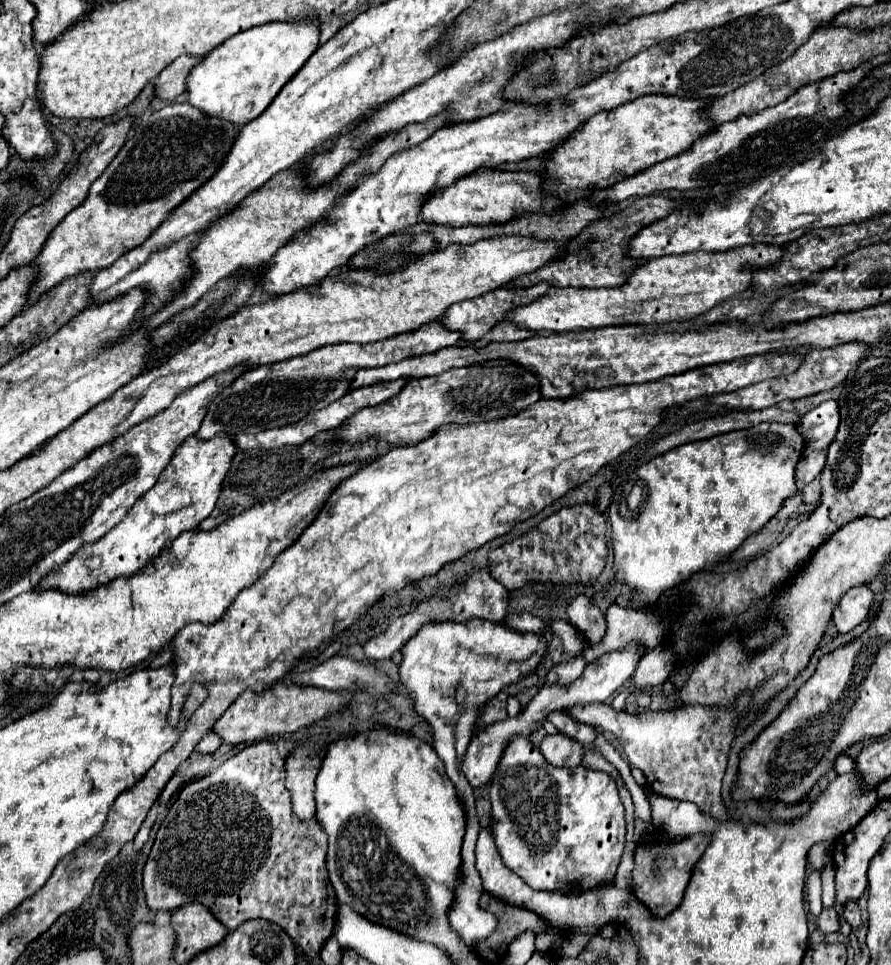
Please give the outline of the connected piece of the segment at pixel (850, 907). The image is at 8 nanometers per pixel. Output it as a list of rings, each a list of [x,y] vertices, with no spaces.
[[[855,900],[853,902],[845,902],[843,916],[851,924],[851,928],[859,928],[861,926],[861,912],[859,912],[859,904]]]

